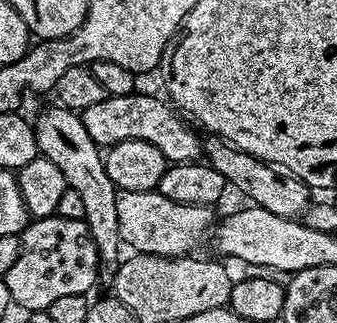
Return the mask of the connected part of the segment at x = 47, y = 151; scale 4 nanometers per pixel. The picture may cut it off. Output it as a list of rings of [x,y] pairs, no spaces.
[[[52,105],[52,107],[45,108],[36,119],[33,119],[33,126],[39,155],[53,161],[53,165],[61,169],[68,188],[81,196],[81,202],[85,208],[82,220],[86,223],[93,245],[99,254],[97,279],[100,284],[110,285],[115,280],[115,268],[121,262],[121,254],[119,255],[121,240],[117,229],[119,191],[113,185],[113,181],[109,181],[109,173],[105,173],[104,152],[99,144],[93,141],[93,137],[89,137],[82,118],[65,107]]]

